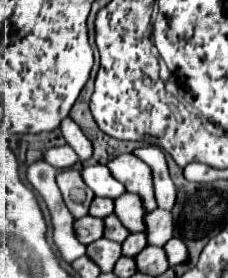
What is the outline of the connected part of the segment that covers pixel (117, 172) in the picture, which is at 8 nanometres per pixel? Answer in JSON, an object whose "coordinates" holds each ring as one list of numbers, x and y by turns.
{"coordinates":[[121,154,121,156,113,158,107,166,109,166,111,174,127,188,127,192,141,196,147,212,157,208,151,168,143,160,139,160,135,154]]}

